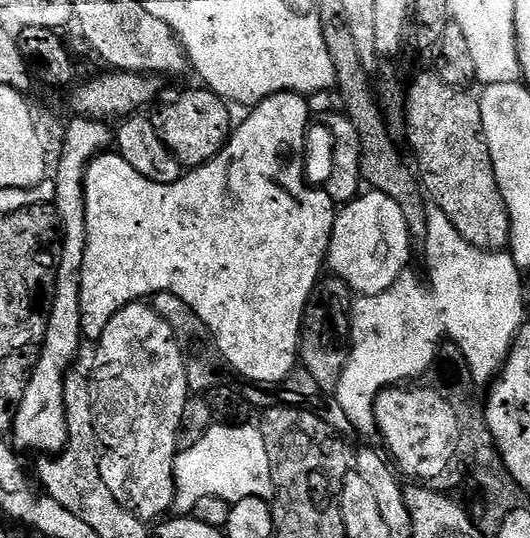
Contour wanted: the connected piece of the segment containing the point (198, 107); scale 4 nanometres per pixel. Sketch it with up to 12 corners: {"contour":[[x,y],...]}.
{"contour":[[204,86],[161,112],[159,131],[182,169],[225,149],[230,105]]}

